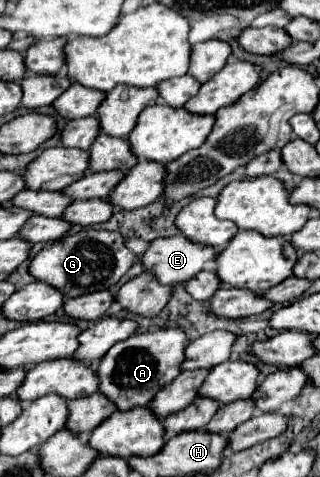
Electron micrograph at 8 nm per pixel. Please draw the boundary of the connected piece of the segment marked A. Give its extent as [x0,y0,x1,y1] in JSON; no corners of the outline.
[100,328,190,410]

